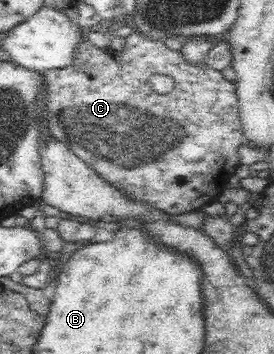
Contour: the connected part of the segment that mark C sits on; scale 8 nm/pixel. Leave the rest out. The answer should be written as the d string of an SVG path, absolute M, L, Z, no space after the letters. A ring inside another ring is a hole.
M133 31L132 34L125 37L123 49L110 50L100 49L95 45L87 42L86 38L78 43L74 51L74 60L63 69L47 70L44 75L44 85L47 87L47 107L49 121L49 136L67 144L67 147L82 159L89 167L92 167L103 179L106 179L111 186L123 192L129 200L145 202L157 207L157 210L165 212L169 216L180 215L194 210L199 211L200 207L206 206L210 202L217 201L218 196L222 193L227 179L235 174L239 167L239 147L241 145L251 146L251 141L243 134L241 129L241 118L239 117L238 99L235 91L235 84L227 80L219 70L209 67L205 61L189 64L181 50L173 50L165 45L163 40L151 39L139 31ZM154 73L161 75L170 75L174 79L174 88L168 94L159 94L151 88L149 78Z

